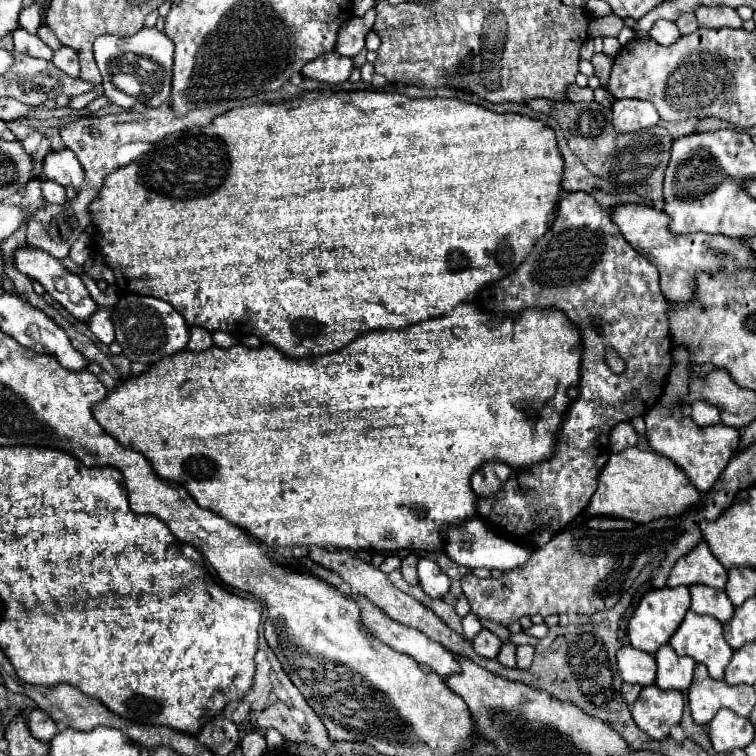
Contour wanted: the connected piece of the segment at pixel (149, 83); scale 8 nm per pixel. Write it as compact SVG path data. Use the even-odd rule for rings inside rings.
M144 27L138 33L130 35L130 37L120 37L120 35L102 35L96 39L94 43L94 57L98 63L98 69L102 73L102 87L104 87L104 95L108 95L112 99L112 103L130 109L138 103L150 105L150 107L160 107L162 103L166 103L170 99L170 91L172 91L172 65L174 65L174 43L172 39L156 29L156 27ZM116 73L130 73L134 75L140 83L142 83L142 93L132 97L126 93L110 93L110 79Z

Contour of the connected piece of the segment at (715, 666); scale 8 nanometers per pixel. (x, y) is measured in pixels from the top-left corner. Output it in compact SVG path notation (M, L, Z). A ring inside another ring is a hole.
M692 611L686 613L686 617L680 623L680 627L670 637L670 645L674 647L676 653L688 655L696 663L706 665L712 679L724 679L724 667L728 665L728 661L732 659L732 653L734 653L732 647L726 643L724 635L722 635L722 623L716 617L712 617L712 615L704 615L702 617L702 615L692 613Z

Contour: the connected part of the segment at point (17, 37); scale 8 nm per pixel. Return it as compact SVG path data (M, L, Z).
M16 29L12 33L14 37L14 47L20 53L26 53L30 57L42 57L42 59L50 59L52 57L52 49L48 49L48 45L44 45L36 35L30 35L24 29Z

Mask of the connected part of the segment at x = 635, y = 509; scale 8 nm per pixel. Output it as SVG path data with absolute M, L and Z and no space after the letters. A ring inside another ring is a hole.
M628 447L622 453L610 455L608 463L598 475L598 489L594 491L582 517L612 517L634 523L650 523L660 517L682 515L692 505L698 505L698 501L700 493L696 487L668 457L654 451Z

